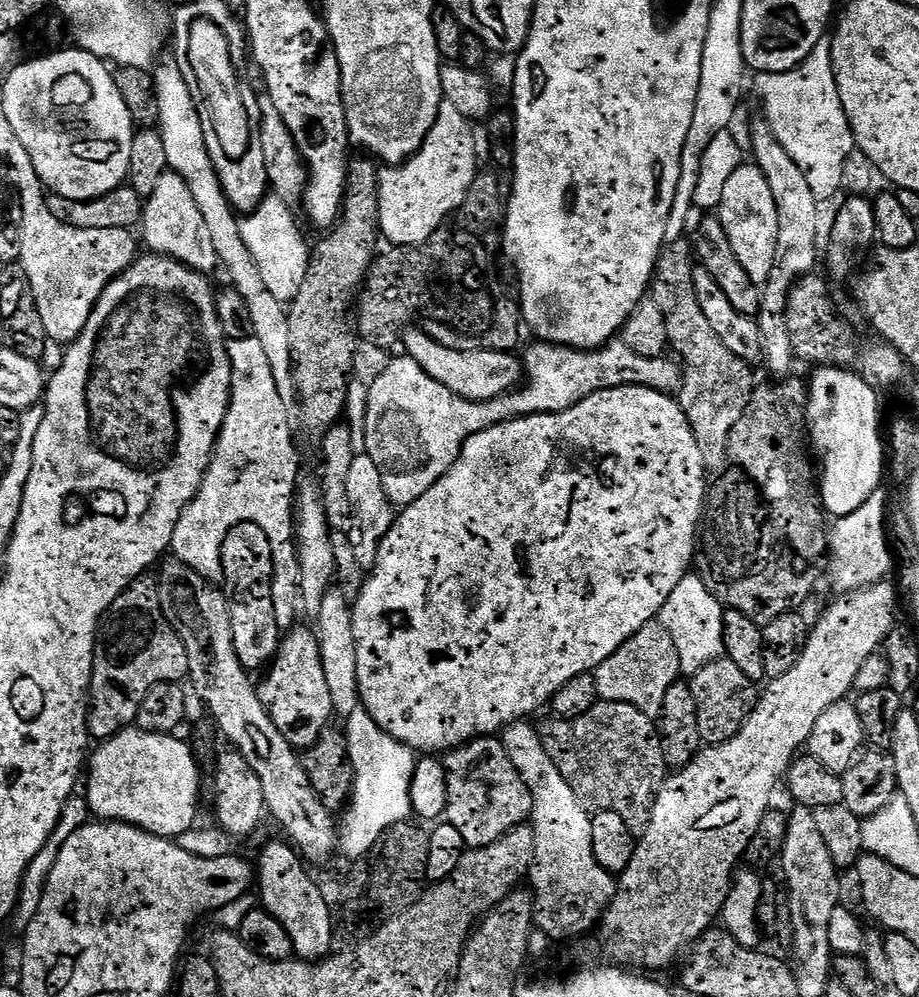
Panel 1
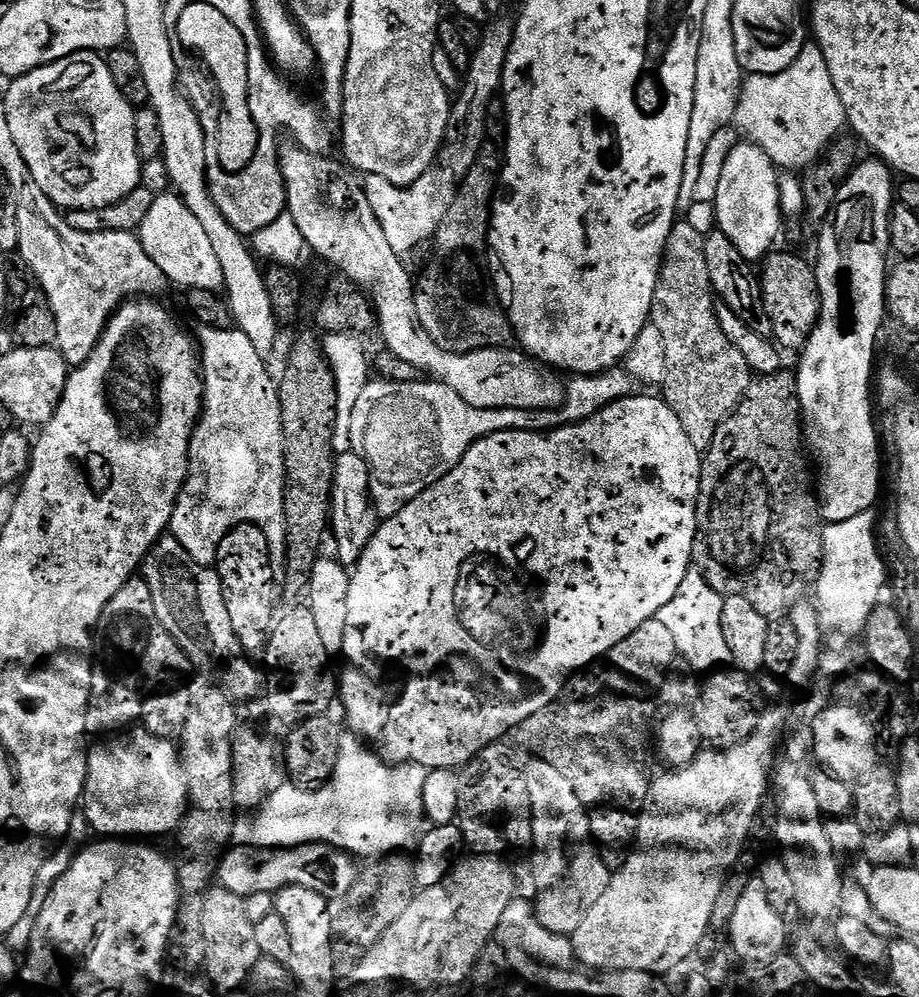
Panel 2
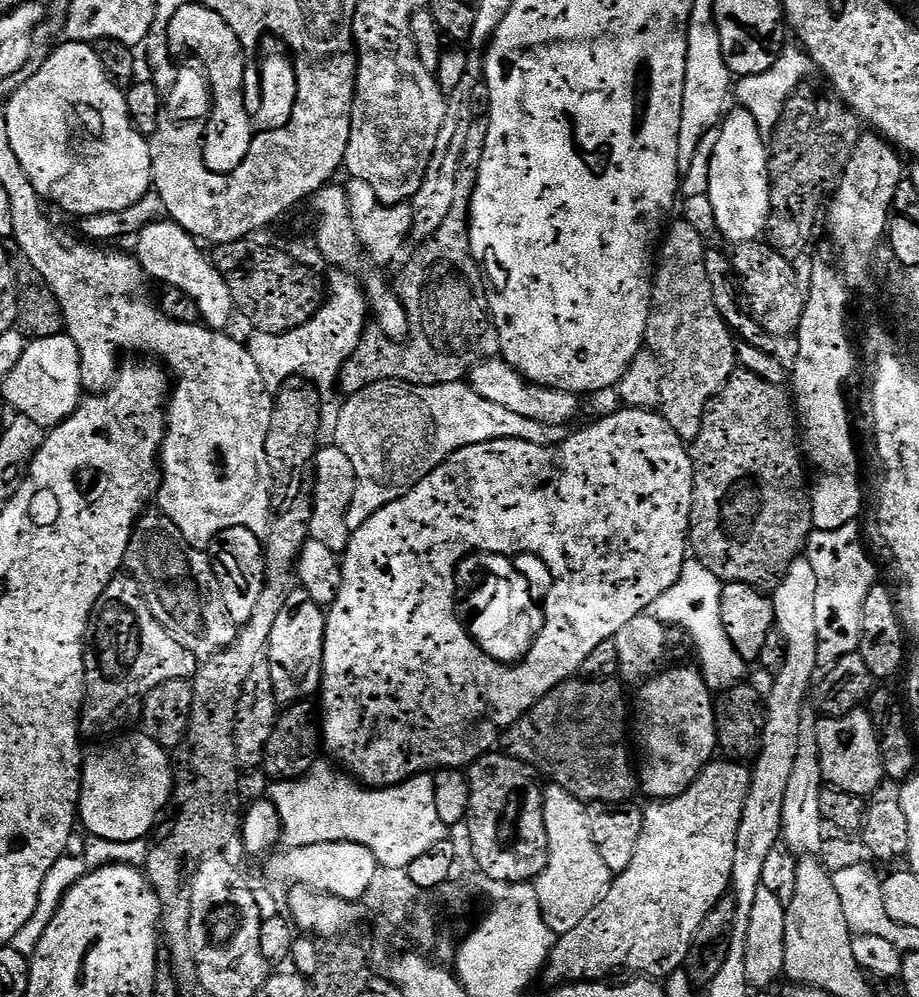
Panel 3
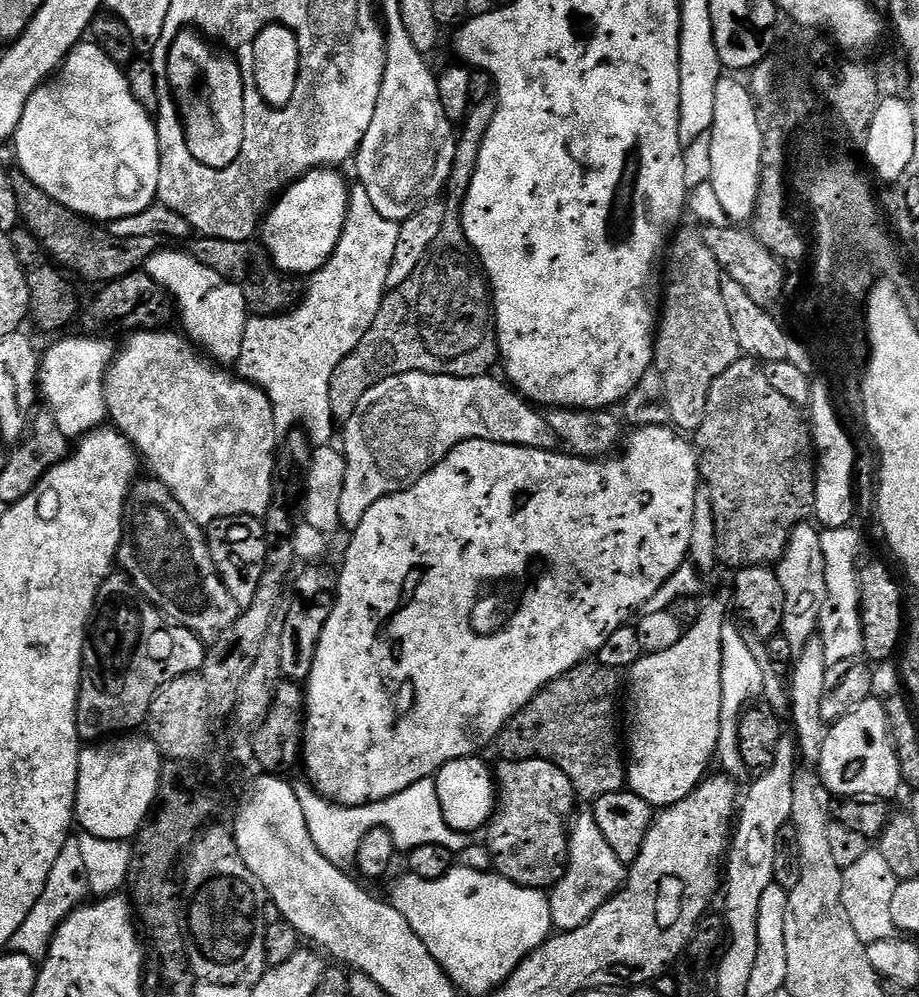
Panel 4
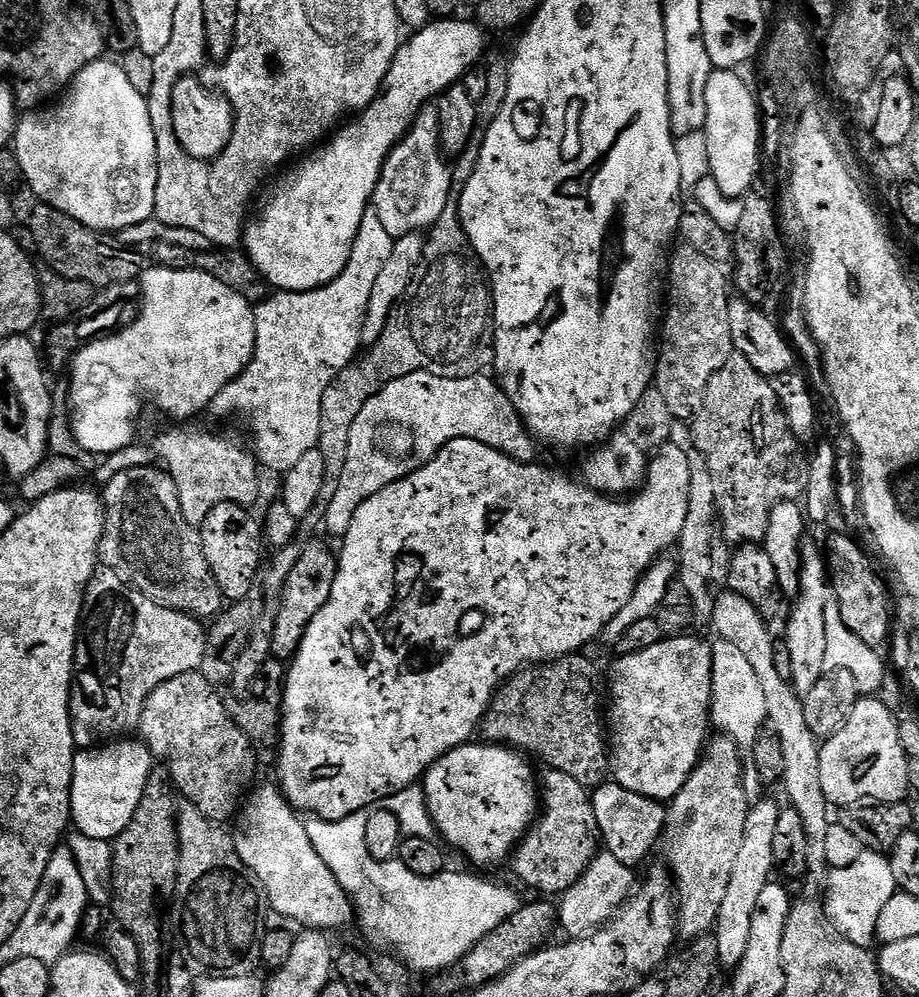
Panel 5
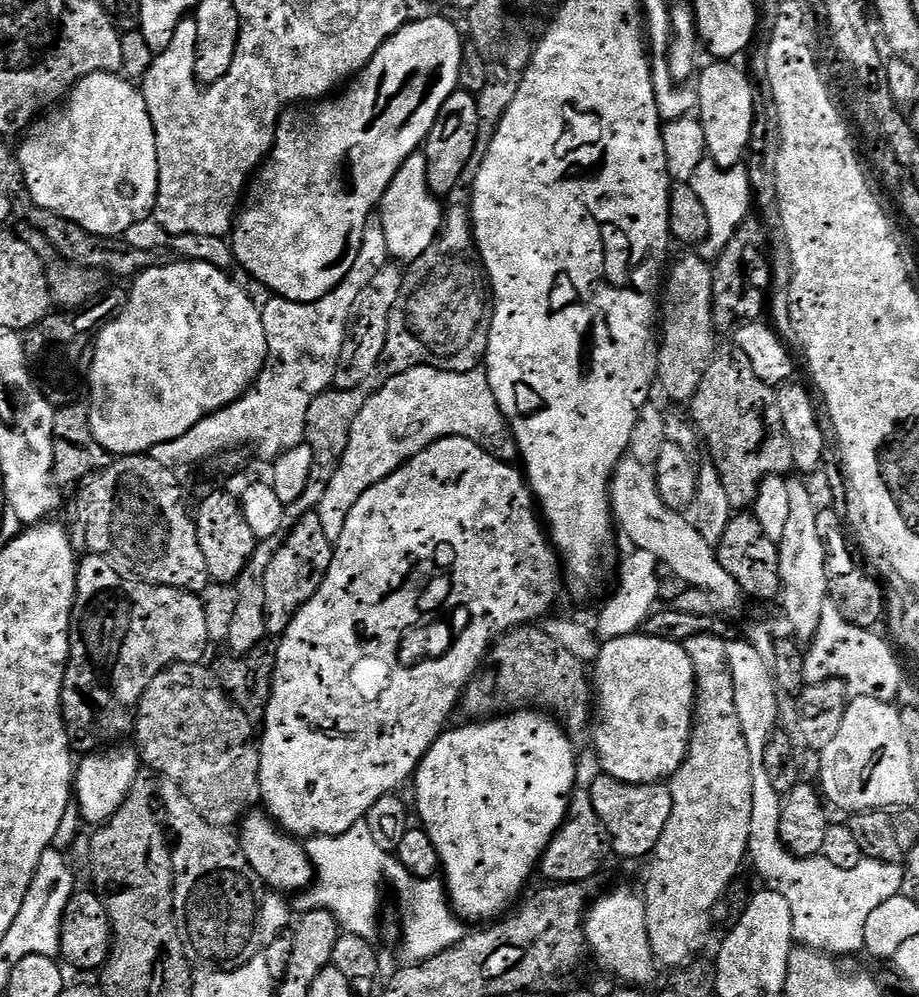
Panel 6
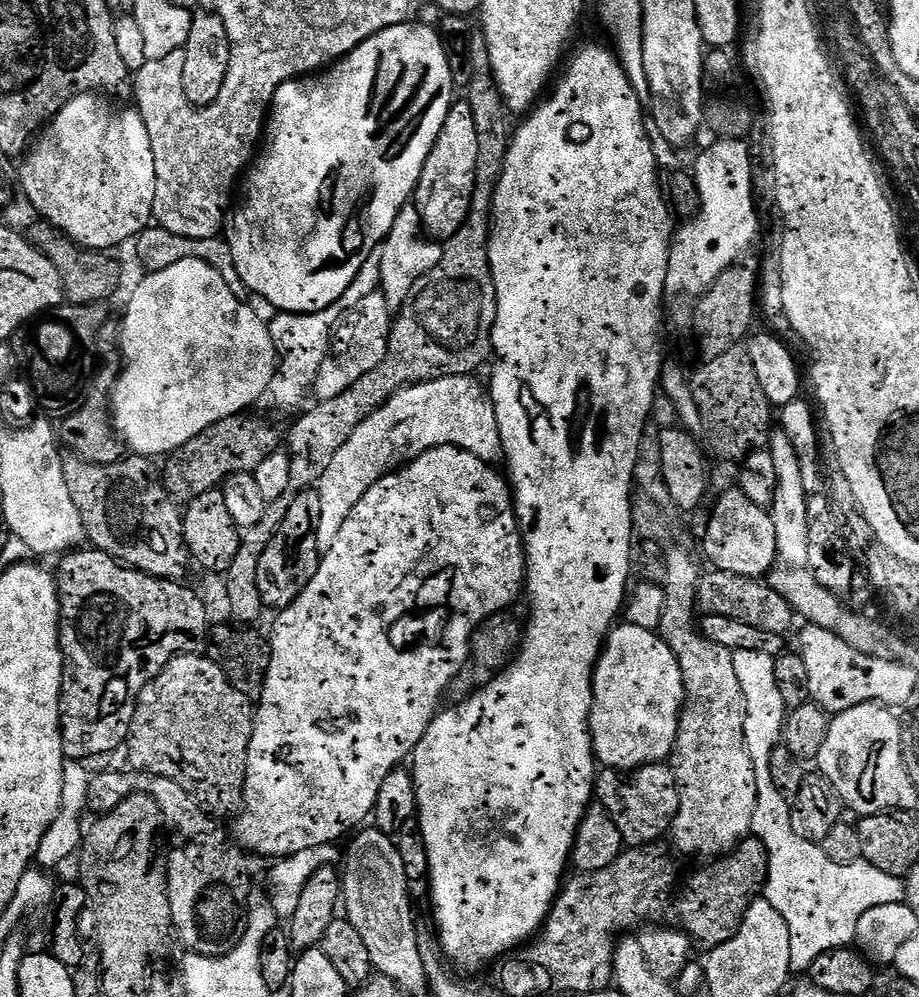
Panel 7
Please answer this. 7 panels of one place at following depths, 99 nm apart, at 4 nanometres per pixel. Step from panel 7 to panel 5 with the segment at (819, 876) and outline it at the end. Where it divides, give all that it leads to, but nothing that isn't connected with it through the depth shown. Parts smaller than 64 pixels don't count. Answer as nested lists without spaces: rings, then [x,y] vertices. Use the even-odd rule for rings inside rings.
[[[719,638],[711,641],[712,646],[712,715],[711,721],[716,724],[723,735],[731,738],[741,753],[748,754],[743,757],[744,762],[744,789],[749,801],[756,802],[761,799],[762,781],[758,774],[758,766],[754,766],[754,758],[750,753],[754,750],[754,742],[765,731],[768,711],[766,710],[766,694],[762,694],[762,685],[758,682],[758,674],[754,674],[754,666],[750,666],[750,661],[744,657],[742,650],[738,646],[733,646],[731,642],[726,642]],[[865,850],[862,858],[854,862],[854,866],[831,869],[827,876],[828,889],[825,890],[824,896],[822,895],[822,903],[828,921],[847,940],[854,942],[854,946],[871,949],[877,943],[876,923],[882,898],[890,897],[898,890],[894,882],[894,870],[890,870],[888,856],[883,852]]]

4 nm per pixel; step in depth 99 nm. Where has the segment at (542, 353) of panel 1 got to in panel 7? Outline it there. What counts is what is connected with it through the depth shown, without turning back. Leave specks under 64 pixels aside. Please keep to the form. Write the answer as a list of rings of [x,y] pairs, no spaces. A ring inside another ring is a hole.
[[[443,376],[437,380],[425,380],[421,384],[409,384],[406,388],[394,392],[392,396],[370,418],[366,418],[346,438],[346,446],[330,458],[330,464],[318,481],[318,491],[322,508],[320,527],[325,533],[335,534],[342,522],[352,512],[357,502],[373,488],[389,470],[396,470],[409,460],[416,460],[423,452],[431,448],[454,446],[464,448],[480,460],[495,461],[501,455],[500,435],[496,425],[496,415],[492,409],[489,393],[471,376]]]

